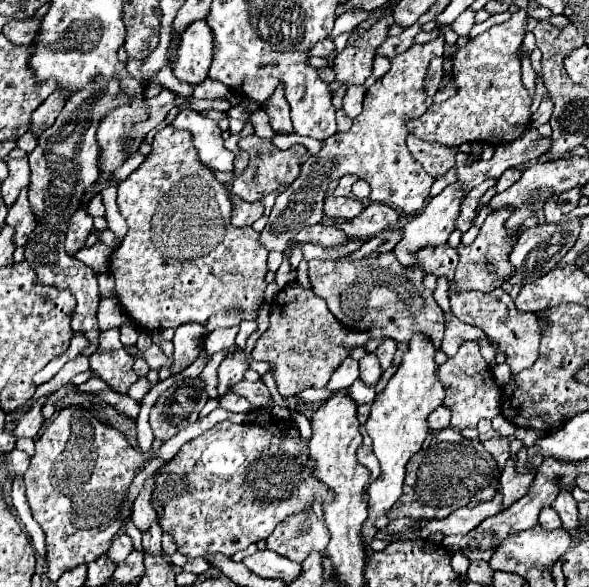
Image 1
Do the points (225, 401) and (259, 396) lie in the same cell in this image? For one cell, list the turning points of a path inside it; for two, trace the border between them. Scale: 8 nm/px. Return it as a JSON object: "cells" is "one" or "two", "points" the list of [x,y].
{"cells":"two","points":[[229,391],[232,391],[234,394],[239,394],[241,397],[247,398],[255,408]]}

